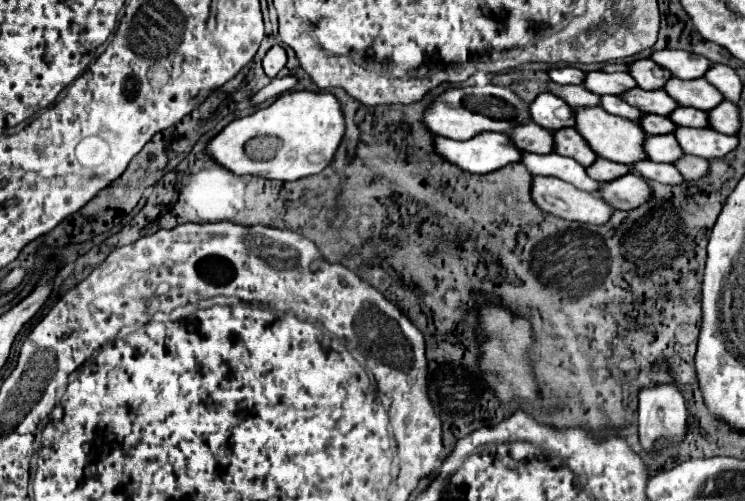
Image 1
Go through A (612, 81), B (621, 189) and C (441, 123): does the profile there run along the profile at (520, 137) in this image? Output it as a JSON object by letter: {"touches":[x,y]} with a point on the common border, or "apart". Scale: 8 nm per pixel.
{"A":"apart","B":"apart","C":{"touches":[519,125]}}

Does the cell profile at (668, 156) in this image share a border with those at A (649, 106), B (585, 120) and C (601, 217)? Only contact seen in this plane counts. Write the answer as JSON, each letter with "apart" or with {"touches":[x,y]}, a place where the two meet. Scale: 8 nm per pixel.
{"A":"apart","B":{"touches":[644,149]},"C":"apart"}

